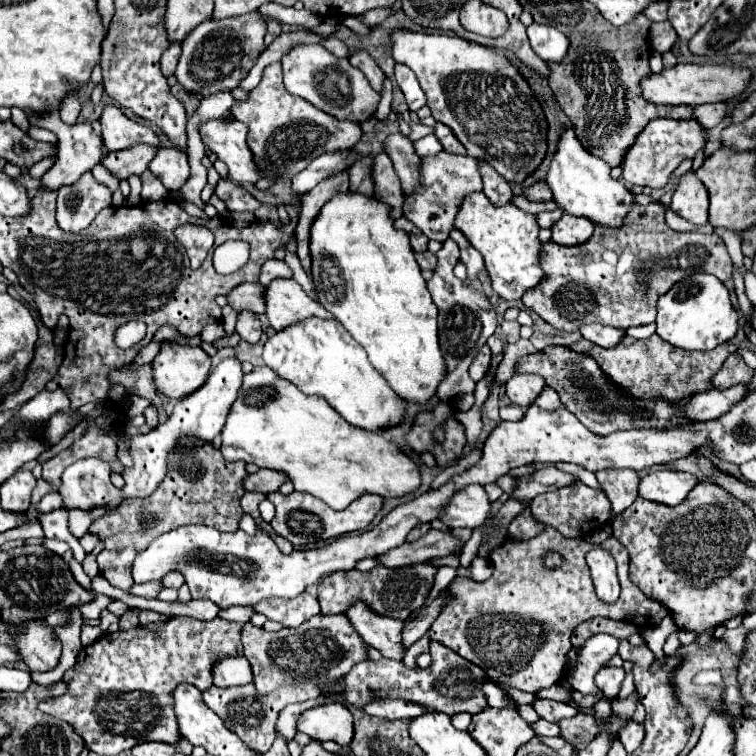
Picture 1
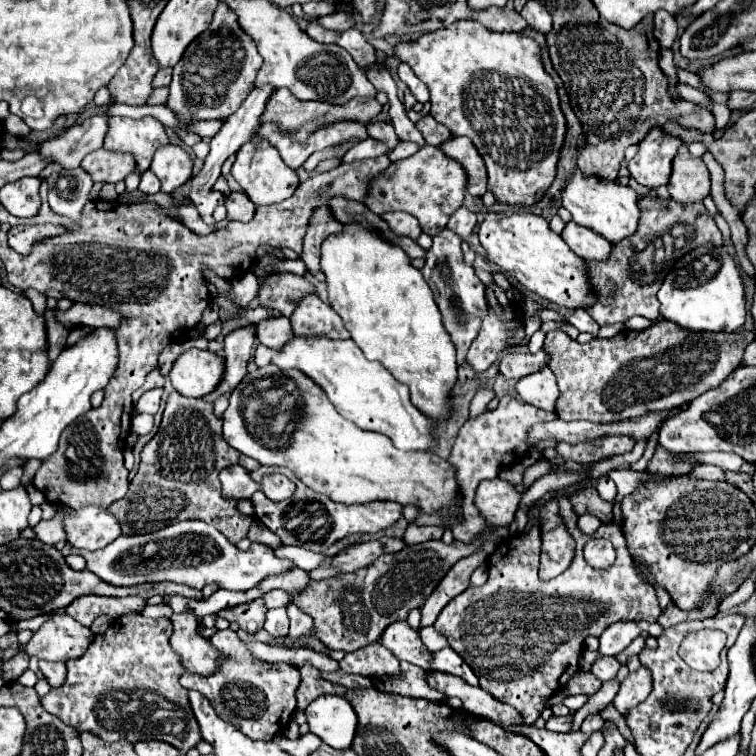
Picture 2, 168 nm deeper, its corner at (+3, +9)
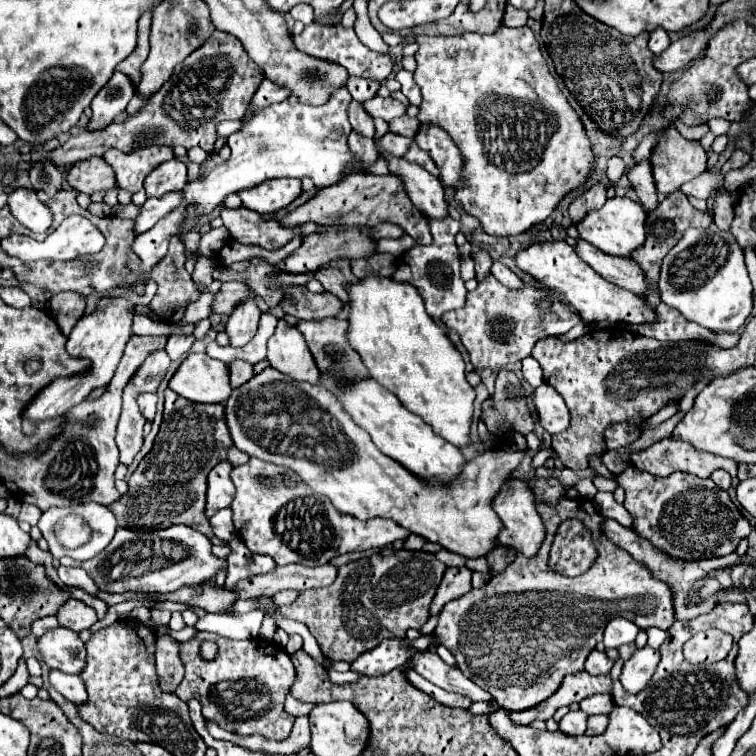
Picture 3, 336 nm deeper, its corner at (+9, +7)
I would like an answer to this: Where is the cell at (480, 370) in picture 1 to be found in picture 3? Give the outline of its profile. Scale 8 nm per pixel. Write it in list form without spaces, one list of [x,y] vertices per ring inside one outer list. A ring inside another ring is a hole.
[[[490,275],[488,279],[478,283],[474,291],[468,293],[468,301],[462,309],[444,313],[442,323],[458,331],[474,369],[486,369],[522,361],[530,355],[538,339],[568,333],[574,325],[580,323],[580,317],[572,309],[566,309],[566,305],[556,297],[548,295],[544,289],[524,285],[520,291],[514,291],[504,287],[498,279],[494,279],[494,275]],[[538,299],[552,299],[550,311],[540,311],[534,305]]]

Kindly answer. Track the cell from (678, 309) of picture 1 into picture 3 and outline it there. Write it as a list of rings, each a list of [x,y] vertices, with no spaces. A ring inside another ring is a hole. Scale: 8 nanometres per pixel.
[[[714,223],[706,229],[688,229],[684,237],[672,247],[672,251],[662,261],[658,289],[660,289],[662,301],[668,307],[678,309],[688,321],[694,321],[710,331],[736,333],[746,323],[752,311],[752,285],[744,265],[744,251],[730,233],[720,231]]]

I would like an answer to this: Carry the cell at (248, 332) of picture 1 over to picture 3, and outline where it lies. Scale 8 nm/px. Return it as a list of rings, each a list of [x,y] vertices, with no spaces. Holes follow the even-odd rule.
[[[278,323],[274,335],[268,339],[268,361],[274,369],[292,375],[292,379],[318,383],[318,367],[294,325]]]

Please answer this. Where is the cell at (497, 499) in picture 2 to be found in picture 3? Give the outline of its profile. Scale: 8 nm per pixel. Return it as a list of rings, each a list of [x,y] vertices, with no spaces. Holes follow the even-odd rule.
[[[512,479],[512,483],[504,483],[504,487],[496,493],[496,497],[492,499],[492,509],[498,513],[498,517],[502,519],[502,525],[504,525],[500,529],[498,541],[502,545],[516,547],[516,551],[524,553],[526,557],[536,555],[536,551],[544,539],[544,525],[540,521],[540,515],[534,509],[532,491],[528,491],[528,487],[524,487],[524,483],[520,483],[520,479]]]

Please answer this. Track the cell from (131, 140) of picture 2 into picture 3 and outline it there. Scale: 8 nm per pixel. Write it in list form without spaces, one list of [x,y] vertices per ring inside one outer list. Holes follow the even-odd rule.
[[[136,147],[136,151],[130,151],[124,155],[124,151],[106,151],[104,159],[114,169],[118,187],[128,189],[130,193],[136,193],[142,189],[144,177],[152,167],[168,161],[174,157],[174,151],[170,147]]]

